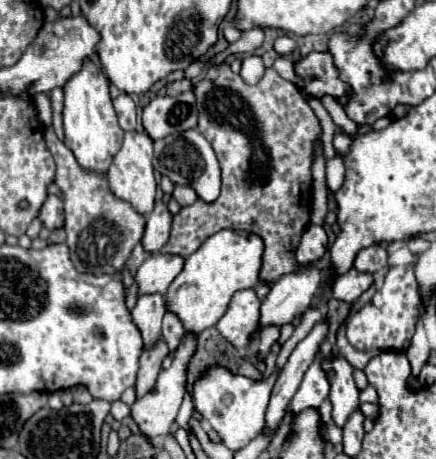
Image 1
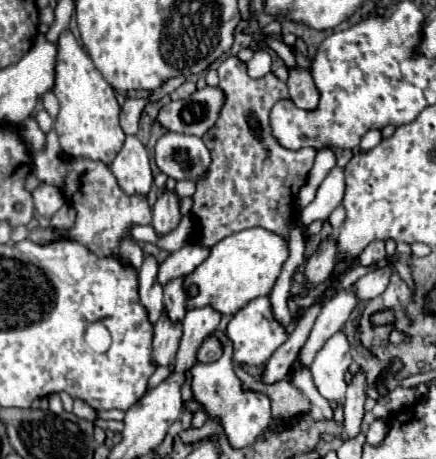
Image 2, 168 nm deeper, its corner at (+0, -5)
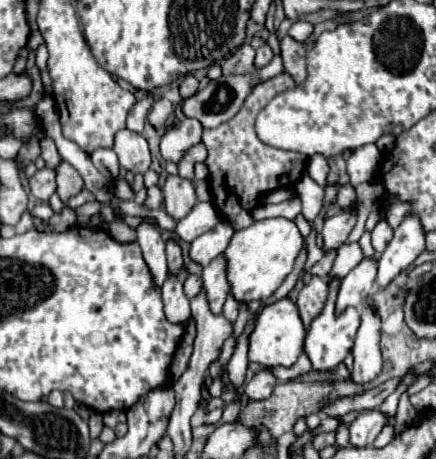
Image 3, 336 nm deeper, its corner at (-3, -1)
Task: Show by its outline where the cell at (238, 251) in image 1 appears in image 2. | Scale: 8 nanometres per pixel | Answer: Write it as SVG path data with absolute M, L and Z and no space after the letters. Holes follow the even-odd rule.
M249 228L245 232L227 236L225 240L217 242L211 248L209 258L185 278L185 288L191 284L199 286L199 294L195 298L187 298L187 306L201 308L201 304L213 304L213 308L217 308L221 314L235 314L251 300L271 294L287 256L287 240L265 228Z

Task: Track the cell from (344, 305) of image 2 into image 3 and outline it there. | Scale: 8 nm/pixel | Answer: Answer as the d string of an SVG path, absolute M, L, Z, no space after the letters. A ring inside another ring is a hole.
M364 258L340 284L338 298L336 298L336 314L344 312L346 308L354 306L360 308L368 294L372 292L376 278L376 260Z

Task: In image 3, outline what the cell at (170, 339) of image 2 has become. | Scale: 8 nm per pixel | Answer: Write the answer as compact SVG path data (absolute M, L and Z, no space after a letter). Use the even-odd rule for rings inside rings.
M186 272L180 276L168 276L168 280L162 286L164 314L168 322L180 324L182 328L188 328L188 322L190 322L190 300L182 292L182 284L186 276L188 276Z

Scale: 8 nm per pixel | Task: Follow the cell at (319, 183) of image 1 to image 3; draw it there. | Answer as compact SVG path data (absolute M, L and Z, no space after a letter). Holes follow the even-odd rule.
M284 36L280 40L280 56L284 60L284 70L294 78L294 82L300 86L306 80L306 50L304 44L296 42L290 36Z

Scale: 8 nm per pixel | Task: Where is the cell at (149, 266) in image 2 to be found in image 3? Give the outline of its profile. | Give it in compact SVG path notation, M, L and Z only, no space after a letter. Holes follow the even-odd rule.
M142 224L136 232L138 232L136 242L142 248L142 256L150 268L152 280L158 288L162 288L164 280L168 278L168 268L166 268L166 252L160 230L156 230L152 224Z

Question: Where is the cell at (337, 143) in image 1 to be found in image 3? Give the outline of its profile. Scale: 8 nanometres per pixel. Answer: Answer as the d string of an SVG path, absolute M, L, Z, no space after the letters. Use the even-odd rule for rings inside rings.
M314 154L314 156L310 158L310 164L308 164L308 174L310 174L310 178L312 178L316 184L324 186L328 172L330 172L330 166L328 166L326 156Z

